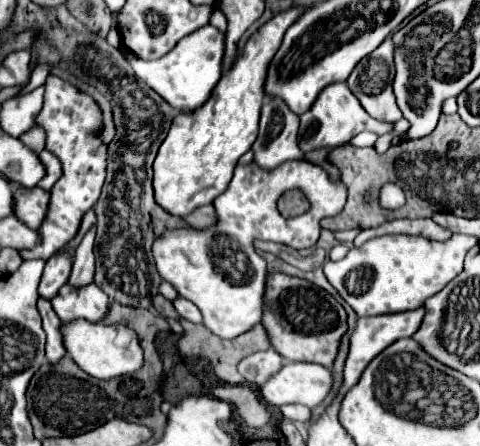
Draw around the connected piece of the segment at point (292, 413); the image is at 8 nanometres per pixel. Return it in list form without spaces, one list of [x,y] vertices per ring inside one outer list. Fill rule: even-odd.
[[[288,404],[288,406],[282,406],[280,410],[290,420],[298,420],[298,422],[310,422],[312,420],[310,410],[306,406],[300,406],[300,404]]]

